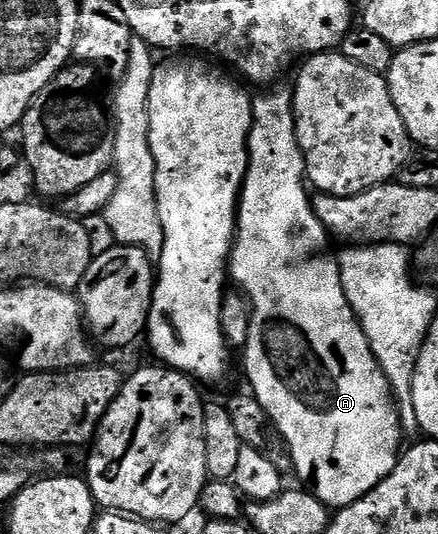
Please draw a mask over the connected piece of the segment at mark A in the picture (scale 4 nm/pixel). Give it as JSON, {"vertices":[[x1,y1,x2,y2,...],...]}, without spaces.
{"vertices":[[281,85,273,86,265,95,256,95,252,101,252,132,248,138,248,172,244,178,244,188,240,191,240,205,236,213,236,237,232,245,230,256,230,279,237,288,242,289,252,308,252,320,250,321,250,337,242,348,244,355,244,371,248,374,248,383,251,394,266,409,266,413,274,421,274,425,282,433,282,437,288,443,288,451,292,455,292,466,295,474,300,474,301,484,307,485,313,495,317,495,329,509,349,507,359,499,364,499,366,493,370,493,382,480,396,468,396,460,402,454,400,447,400,413,392,393,392,386,388,378,382,373,378,361,368,344,368,338,352,306,348,304,346,293,342,289,342,277,340,276,340,264,335,258,328,256,328,243,330,236,328,231,318,221,316,211,312,208,312,199,308,195,306,186,306,168,304,166,304,153,300,150,300,143,296,139,296,112,292,105,293,92]]}

